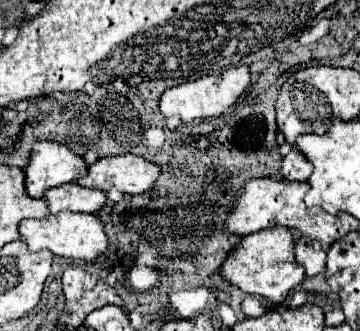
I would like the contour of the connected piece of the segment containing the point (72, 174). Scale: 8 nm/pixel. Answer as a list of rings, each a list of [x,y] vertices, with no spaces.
[[[40,141],[32,147],[26,171],[26,191],[30,197],[42,197],[50,187],[74,183],[88,173],[86,161],[62,143]]]

